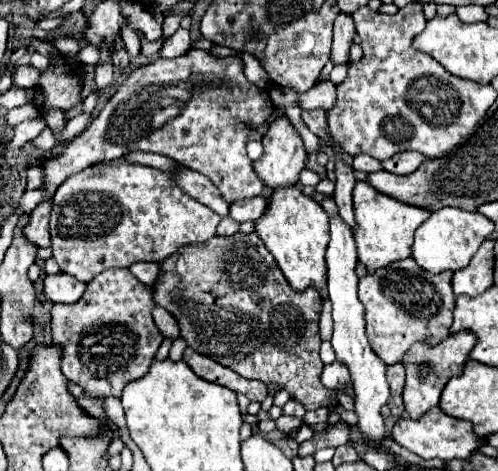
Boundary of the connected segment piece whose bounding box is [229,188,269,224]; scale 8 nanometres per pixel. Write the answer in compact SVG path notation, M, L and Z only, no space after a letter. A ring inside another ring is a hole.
M265 188L265 192L261 196L255 196L255 198L249 198L249 200L241 200L237 204L231 204L229 206L229 218L239 222L239 224L261 218L265 208L267 208L267 198L269 198L269 192Z

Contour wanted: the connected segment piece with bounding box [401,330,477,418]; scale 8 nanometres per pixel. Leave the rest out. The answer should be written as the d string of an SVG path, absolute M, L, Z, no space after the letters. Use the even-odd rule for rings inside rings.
M461 330L447 340L441 340L439 344L427 344L427 342L417 342L405 352L401 364L405 366L407 380L405 380L405 390L403 390L403 402L405 410L411 418L421 418L429 408L439 404L441 390L445 388L447 380L453 376L459 376L463 372L465 362L469 360L469 352L473 350L477 342L477 336L469 330Z

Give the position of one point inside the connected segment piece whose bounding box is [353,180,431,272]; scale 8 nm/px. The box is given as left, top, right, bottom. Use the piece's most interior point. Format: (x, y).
(385, 227)

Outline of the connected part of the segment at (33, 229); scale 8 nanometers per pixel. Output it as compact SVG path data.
M51 200L39 202L37 208L31 212L29 224L25 228L25 236L39 248L51 246L51 238L49 238L49 208L51 208Z

